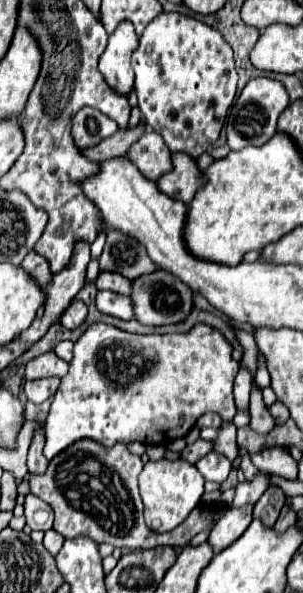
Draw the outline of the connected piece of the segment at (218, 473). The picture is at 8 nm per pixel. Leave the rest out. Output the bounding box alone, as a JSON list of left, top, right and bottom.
[197,451,231,483]

